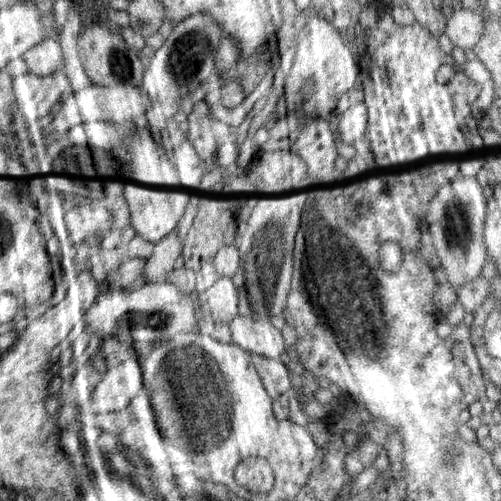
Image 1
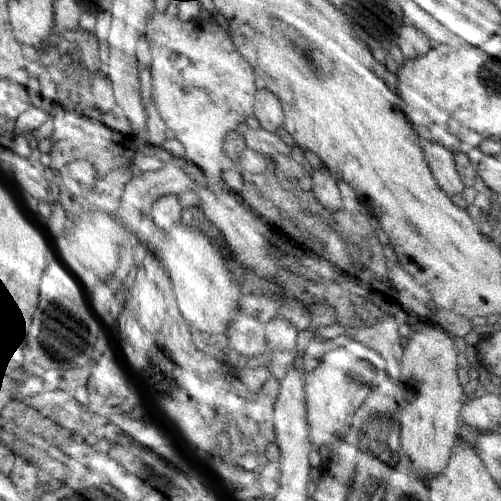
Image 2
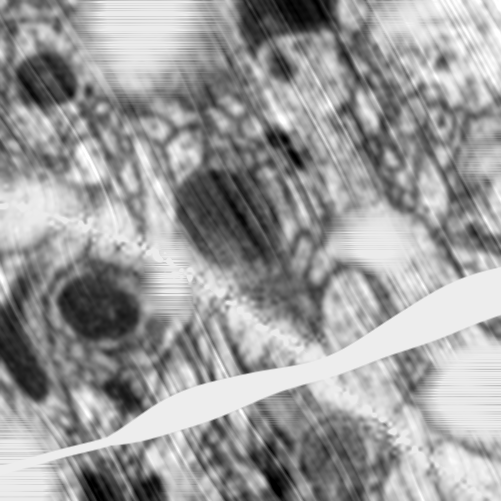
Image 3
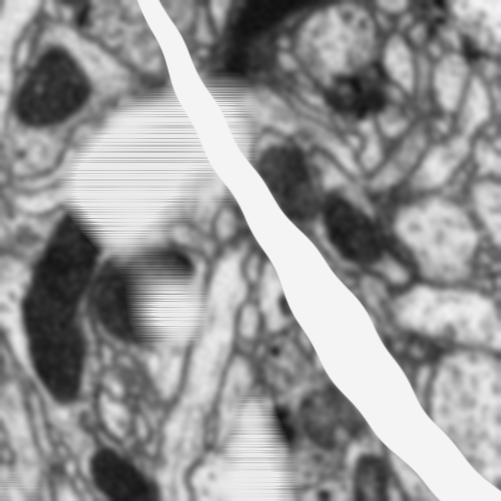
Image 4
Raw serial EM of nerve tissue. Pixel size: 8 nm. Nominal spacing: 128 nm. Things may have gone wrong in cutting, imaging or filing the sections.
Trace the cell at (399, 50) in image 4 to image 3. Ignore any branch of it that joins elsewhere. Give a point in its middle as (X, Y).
(366, 106)

